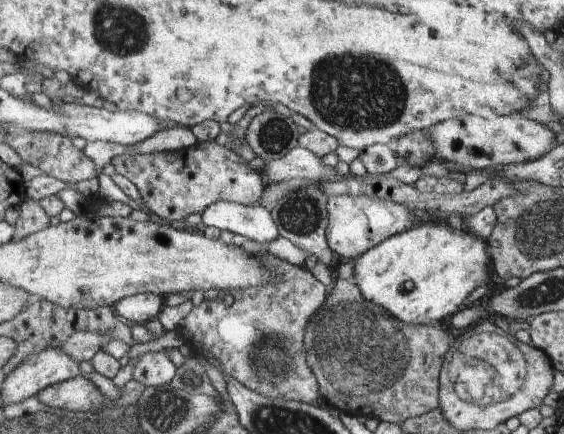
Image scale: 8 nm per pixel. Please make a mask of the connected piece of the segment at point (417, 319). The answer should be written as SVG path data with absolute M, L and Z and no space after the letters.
M425 219L361 255L355 262L353 276L358 280L364 297L384 306L391 316L412 325L435 324L438 320L449 321L454 314L465 308L463 304L467 296L477 286L487 284L487 253L483 240L479 240L471 231L453 229L438 219Z

